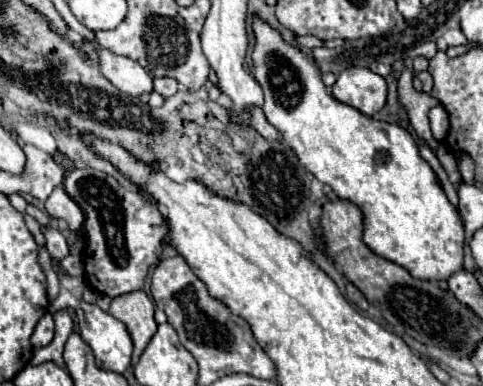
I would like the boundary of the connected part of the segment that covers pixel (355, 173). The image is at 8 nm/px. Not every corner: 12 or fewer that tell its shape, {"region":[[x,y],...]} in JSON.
{"region":[[252,18],[266,120],[414,278],[464,226],[408,130],[338,102]]}

